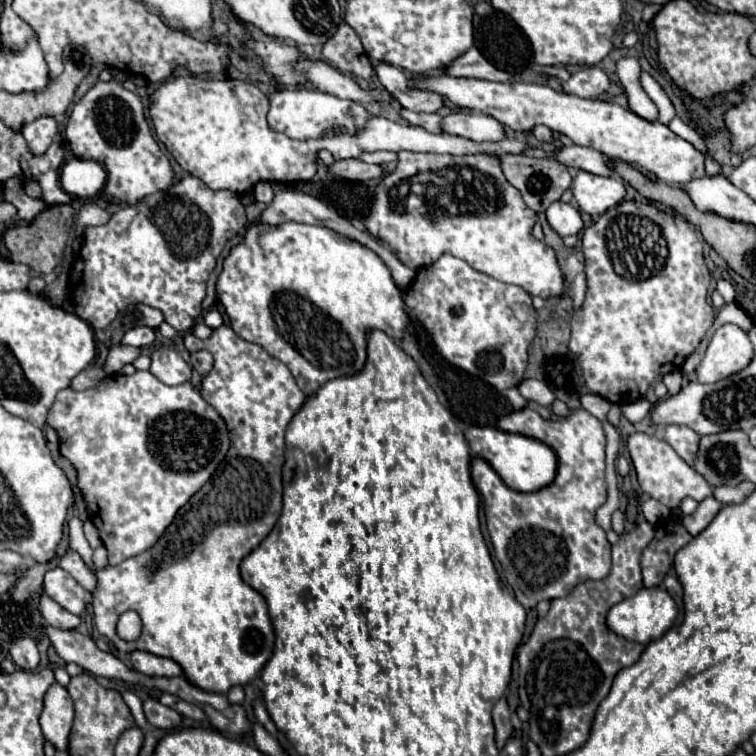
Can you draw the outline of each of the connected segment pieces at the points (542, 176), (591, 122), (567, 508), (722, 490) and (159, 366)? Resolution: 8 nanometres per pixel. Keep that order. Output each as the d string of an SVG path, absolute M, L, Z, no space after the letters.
M508 154L508 156L500 156L500 162L502 162L502 170L504 170L508 182L512 182L512 186L516 186L520 190L524 202L536 212L544 212L552 202L560 200L562 192L566 188L570 188L570 184L572 184L572 176L570 176L568 168L552 158L534 158L534 156L526 156L526 154L510 156Z
M436 74L424 80L412 80L412 84L422 90L438 92L446 100L454 102L456 106L488 114L512 130L528 132L536 124L544 124L554 132L562 132L578 146L588 146L614 160L624 160L632 166L644 168L646 172L654 174L658 180L666 184L684 186L696 178L706 176L706 168L704 168L706 154L696 150L688 140L676 136L666 124L660 124L658 120L654 122L644 120L632 110L622 108L620 104L614 102L588 100L588 98L556 92L546 84L515 81L518 82L490 82L490 80L472 80L472 78Z
M524 408L512 412L498 420L500 430L524 434L548 444L558 456L558 470L552 484L536 490L536 492L518 492L510 490L495 470L490 470L488 462L482 458L472 458L472 482L486 506L486 526L490 540L494 544L496 558L504 568L504 576L512 586L516 600L524 608L534 608L540 600L554 600L568 594L576 584L584 580L602 580L610 572L610 542L600 526L594 522L594 512L606 502L608 484L604 474L604 446L606 436L598 418L588 414L586 410L574 410L562 420L544 420L538 412Z
M746 484L740 486L720 486L712 494L718 502L728 504L728 502L742 502L746 498Z
M158 348L152 352L150 358L152 358L150 372L168 386L188 382L192 376L190 364L186 360L182 360L178 356L178 352L174 352L172 348Z

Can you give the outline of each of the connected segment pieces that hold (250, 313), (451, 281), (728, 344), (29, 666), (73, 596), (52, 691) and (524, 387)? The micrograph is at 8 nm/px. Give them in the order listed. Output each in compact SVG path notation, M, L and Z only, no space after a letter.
M252 222L248 228L246 228L246 234L244 234L244 240L240 244L236 244L228 258L224 260L224 268L220 272L220 278L216 282L216 298L222 302L222 306L226 308L226 314L230 318L230 326L234 328L234 332L248 340L248 342L254 342L258 346L262 346L270 356L282 360L292 376L296 378L300 390L310 396L314 394L324 382L332 380L332 378L338 378L338 376L346 376L346 374L354 374L358 370L362 370L364 362L366 362L366 334L370 328L378 328L378 330L384 330L388 336L392 338L402 338L404 334L404 328L408 326L408 314L404 310L404 302L402 302L402 296L400 296L400 290L396 288L392 276L390 276L390 270L388 266L366 246L362 246L360 242L344 236L344 234L338 234L330 228L324 228L324 226L316 226L316 224L302 224L302 222L284 222L284 224L278 224L278 226L270 226L266 222Z
M442 254L436 262L416 272L416 278L406 294L406 306L412 316L430 332L436 350L450 364L486 380L498 392L522 382L528 362L528 346L536 336L536 310L532 306L532 296L524 288L504 284L488 274L474 270L468 266L468 262L452 254Z
M734 324L720 326L708 348L706 354L696 370L698 382L718 382L720 378L728 378L736 370L742 370L752 360L752 344L748 334Z
M16 638L10 646L10 656L14 658L14 664L22 670L34 670L40 664L38 648L32 638Z
M52 568L44 576L44 592L68 612L80 616L88 602L88 592L62 568Z
M54 682L44 696L44 710L40 716L44 738L50 740L58 750L68 750L68 734L72 728L72 720L72 698L62 684Z
M524 380L520 386L518 386L518 390L520 390L520 394L526 398L526 400L534 400L534 402L538 402L540 406L550 406L552 402L554 402L554 394L550 392L550 388L544 384L544 382L540 382L540 380Z

